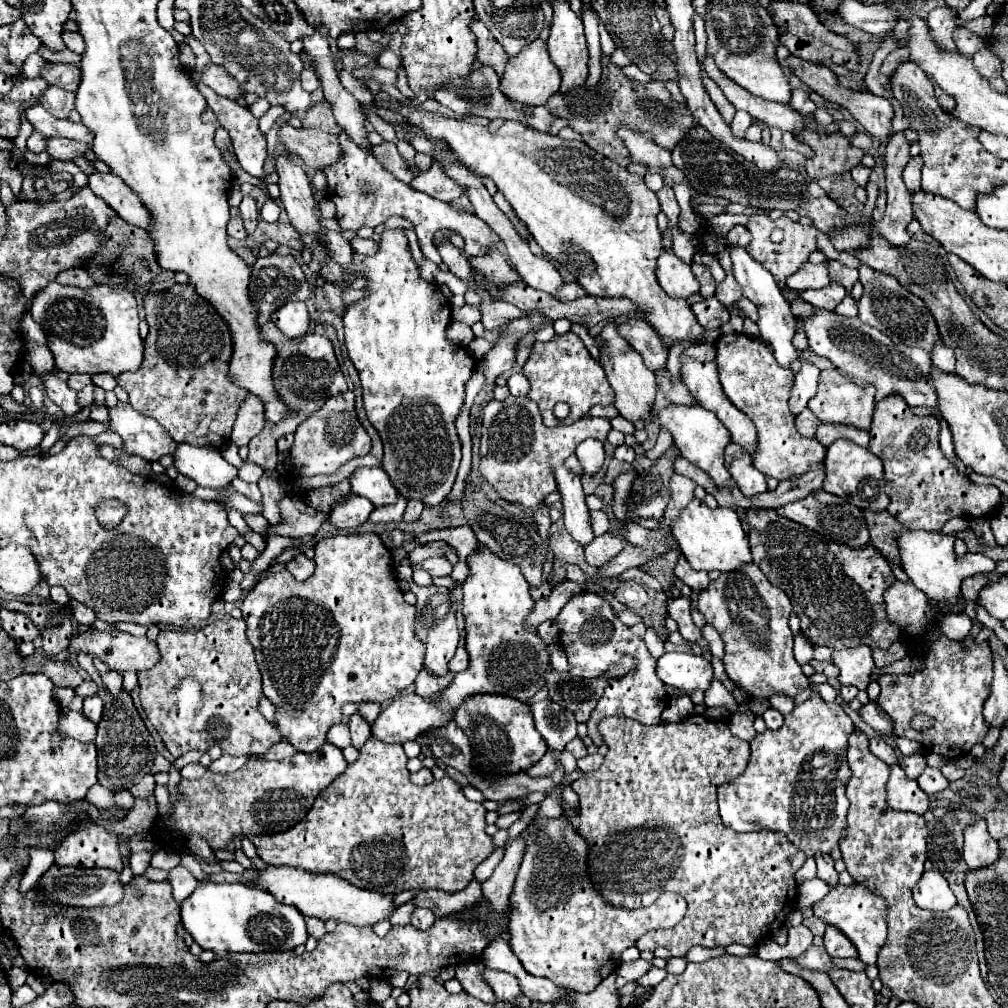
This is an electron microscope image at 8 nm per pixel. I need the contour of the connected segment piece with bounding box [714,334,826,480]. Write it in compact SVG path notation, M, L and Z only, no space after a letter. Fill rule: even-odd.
M722 334L716 340L716 366L720 374L720 384L730 402L742 410L756 426L758 440L752 452L752 464L766 476L776 480L786 480L800 476L816 466L824 464L826 448L812 438L798 434L792 414L788 414L788 394L792 390L794 374L780 370L768 346L746 334Z

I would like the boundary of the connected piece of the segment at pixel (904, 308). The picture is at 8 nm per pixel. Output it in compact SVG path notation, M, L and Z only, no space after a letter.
M862 264L858 272L864 286L864 294L858 302L858 318L872 328L878 328L882 334L888 334L888 338L892 338L894 342L904 342L906 346L924 346L924 350L932 352L932 346L940 342L940 334L932 312L928 312L928 306L920 298L904 290L904 286L894 276L880 274L866 264Z

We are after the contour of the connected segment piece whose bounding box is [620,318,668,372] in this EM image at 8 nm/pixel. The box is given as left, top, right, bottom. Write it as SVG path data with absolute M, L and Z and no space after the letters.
M630 318L626 324L620 324L620 334L630 342L630 346L644 358L646 366L654 372L666 370L666 358L668 348L664 346L664 340L646 320L634 320Z

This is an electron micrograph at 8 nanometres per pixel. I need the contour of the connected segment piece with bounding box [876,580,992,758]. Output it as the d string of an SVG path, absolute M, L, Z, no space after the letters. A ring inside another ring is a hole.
M894 580L884 592L884 600L888 620L898 624L900 630L910 638L914 654L922 658L922 668L904 676L880 674L876 682L880 684L882 692L876 702L892 718L896 736L916 740L928 752L942 754L944 758L966 756L972 746L980 744L990 730L982 716L982 706L988 698L988 686L992 682L992 652L988 642L976 644L972 638L960 642L946 638L928 618L928 596L910 580ZM916 712L934 716L934 726L926 732L912 730L910 718Z

